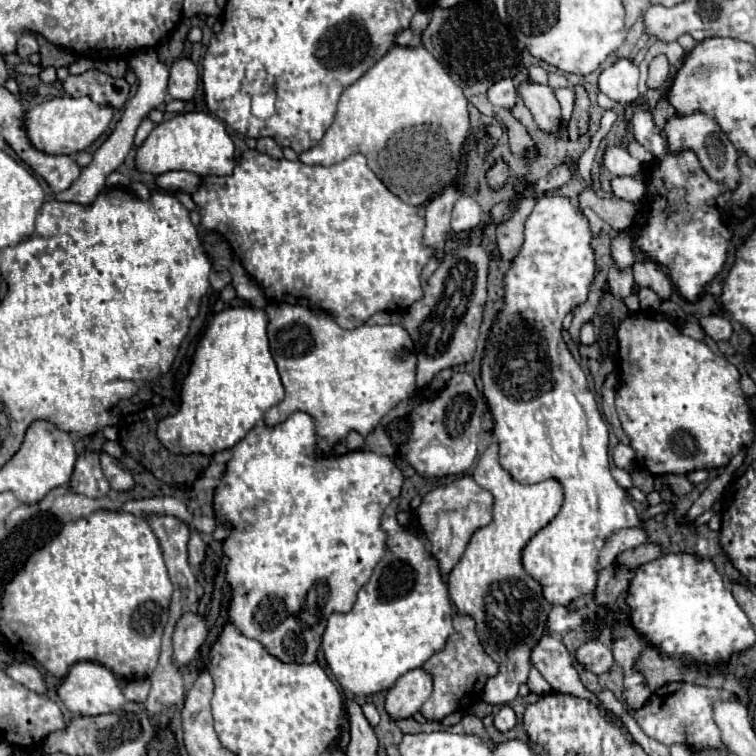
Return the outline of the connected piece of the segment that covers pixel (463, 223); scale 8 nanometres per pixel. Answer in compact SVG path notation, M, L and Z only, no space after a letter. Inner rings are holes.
M462 195L454 203L454 209L452 209L452 229L456 233L472 231L474 227L480 225L480 221L482 221L482 209L476 203L476 199L472 199L468 195Z

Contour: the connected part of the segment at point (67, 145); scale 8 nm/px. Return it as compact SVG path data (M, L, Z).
M66 95L30 109L26 115L26 129L28 137L36 143L36 147L40 147L40 151L48 151L50 155L76 155L108 131L114 113L116 109L112 105L98 105L88 97L76 99Z

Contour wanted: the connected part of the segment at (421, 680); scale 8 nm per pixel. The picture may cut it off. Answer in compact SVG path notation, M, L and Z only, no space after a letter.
M422 667L404 673L386 695L386 709L392 719L412 717L432 693L432 675Z

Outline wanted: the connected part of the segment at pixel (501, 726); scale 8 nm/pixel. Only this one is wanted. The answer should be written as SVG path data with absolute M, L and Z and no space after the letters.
M502 707L496 715L494 715L494 727L500 731L500 733L506 733L510 731L512 727L516 725L516 715L510 707Z

